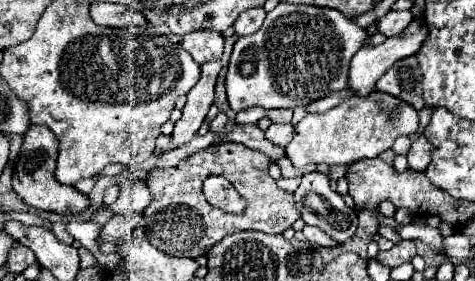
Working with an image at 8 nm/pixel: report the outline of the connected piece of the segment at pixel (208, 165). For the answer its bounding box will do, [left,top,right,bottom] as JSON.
[143,143,301,259]

